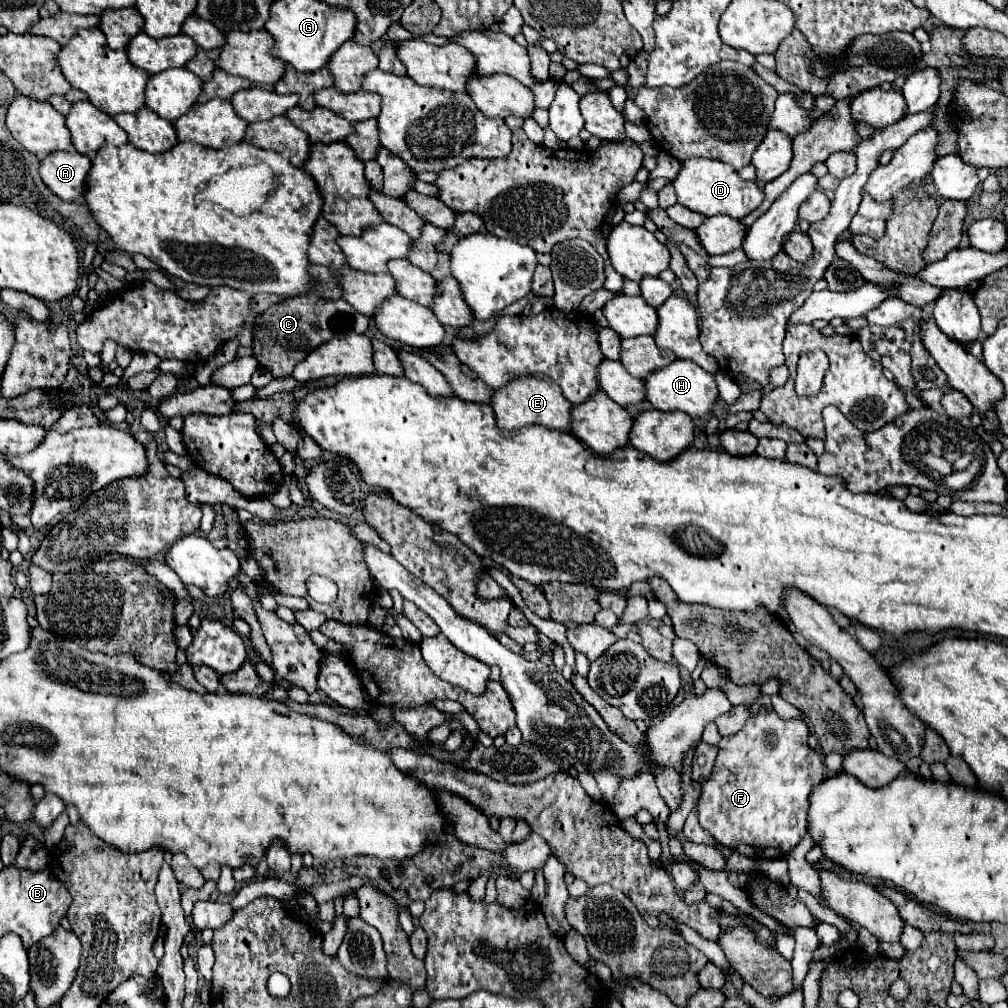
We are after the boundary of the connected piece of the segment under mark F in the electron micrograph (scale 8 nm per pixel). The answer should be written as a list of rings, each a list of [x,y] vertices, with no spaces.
[[[765,707],[761,709],[761,713],[755,717],[749,717],[747,719],[747,725],[735,733],[735,735],[729,735],[729,737],[723,737],[719,741],[719,755],[715,759],[715,767],[713,767],[713,773],[709,777],[709,781],[705,781],[703,785],[703,793],[699,797],[699,803],[697,803],[697,815],[699,815],[699,823],[703,829],[707,829],[723,847],[729,847],[729,849],[735,849],[739,851],[741,855],[747,855],[747,857],[755,857],[757,859],[777,859],[777,857],[783,857],[787,855],[801,839],[803,835],[807,833],[807,811],[809,811],[809,795],[811,791],[815,789],[815,785],[819,785],[823,781],[823,759],[819,753],[811,751],[809,745],[807,745],[807,737],[809,737],[809,727],[801,721],[783,721],[777,717],[775,711],[767,711]]]

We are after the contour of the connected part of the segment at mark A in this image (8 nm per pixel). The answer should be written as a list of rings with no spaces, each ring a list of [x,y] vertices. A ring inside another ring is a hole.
[[[57,151],[41,161],[41,179],[63,201],[81,199],[87,191],[91,159],[77,151]]]

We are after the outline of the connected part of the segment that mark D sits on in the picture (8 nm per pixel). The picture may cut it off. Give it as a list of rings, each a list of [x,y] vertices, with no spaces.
[[[693,157],[683,161],[683,167],[677,179],[673,181],[673,187],[677,191],[677,203],[705,217],[725,213],[733,219],[743,219],[751,211],[755,211],[765,199],[763,189],[755,181],[743,181],[733,167],[727,167],[727,163],[715,159],[703,159],[703,157]]]

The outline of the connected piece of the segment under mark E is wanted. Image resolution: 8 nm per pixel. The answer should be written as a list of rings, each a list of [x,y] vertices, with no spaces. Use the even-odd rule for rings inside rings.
[[[527,375],[517,377],[509,385],[495,391],[491,399],[491,407],[495,411],[497,425],[505,431],[513,431],[525,425],[543,425],[547,429],[559,429],[559,431],[571,431],[571,409],[573,403],[563,397],[559,391],[559,385],[553,379],[539,377],[539,375]]]

